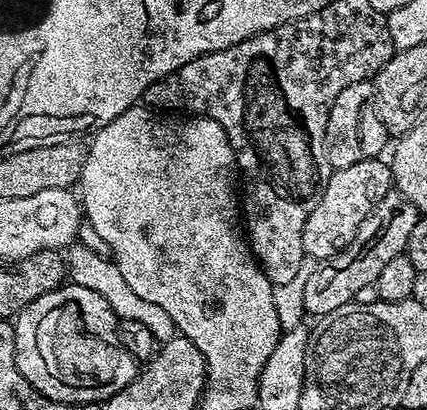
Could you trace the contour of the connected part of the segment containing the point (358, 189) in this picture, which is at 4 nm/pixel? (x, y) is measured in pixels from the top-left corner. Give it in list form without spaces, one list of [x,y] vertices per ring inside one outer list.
[[[380,158],[362,160],[362,164],[350,164],[350,168],[332,170],[318,204],[314,204],[314,212],[310,212],[306,220],[306,228],[302,228],[302,248],[305,255],[323,260],[333,258],[338,252],[345,250],[350,240],[354,240],[362,220],[366,220],[377,202],[388,197],[393,186],[392,167]]]

